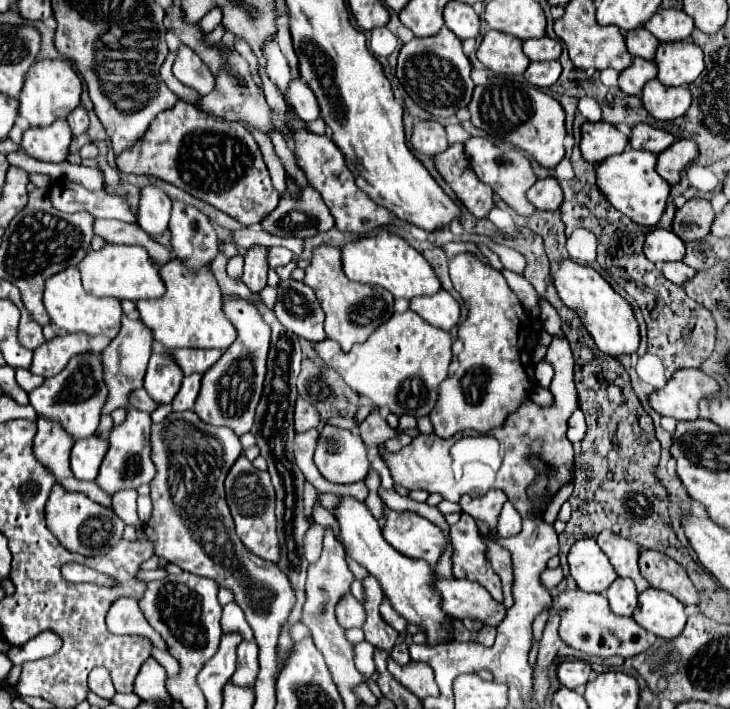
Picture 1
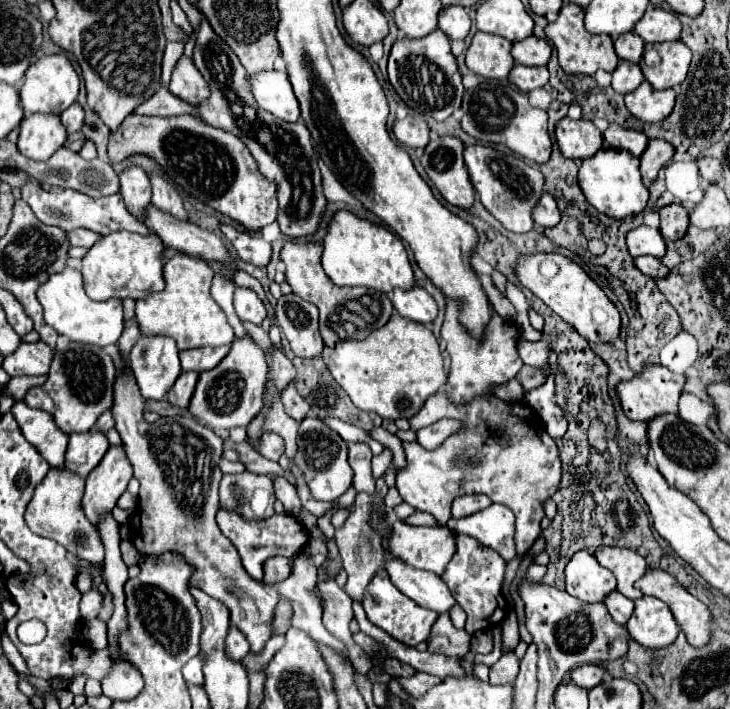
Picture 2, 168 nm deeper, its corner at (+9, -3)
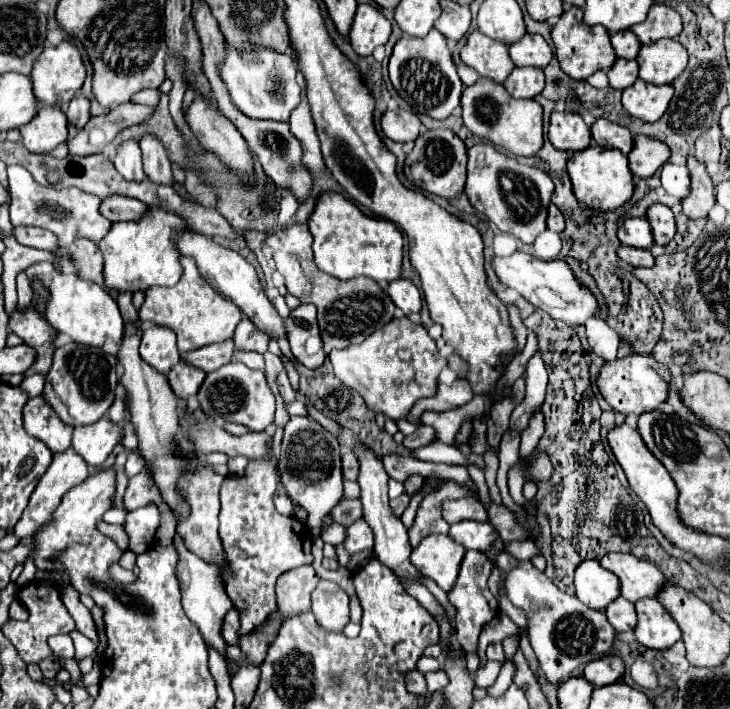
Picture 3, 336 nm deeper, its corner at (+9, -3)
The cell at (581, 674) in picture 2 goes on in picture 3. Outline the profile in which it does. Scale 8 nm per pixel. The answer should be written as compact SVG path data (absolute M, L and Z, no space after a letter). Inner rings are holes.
M604 656L592 660L584 668L584 678L594 686L606 686L620 680L624 674L624 662L618 656Z

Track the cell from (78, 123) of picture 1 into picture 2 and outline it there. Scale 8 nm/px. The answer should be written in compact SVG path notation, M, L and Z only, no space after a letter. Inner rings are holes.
M74 102L70 108L66 108L60 116L62 116L62 124L66 126L68 134L78 132L82 128L82 124L84 124L84 110L82 110L82 106L78 102Z

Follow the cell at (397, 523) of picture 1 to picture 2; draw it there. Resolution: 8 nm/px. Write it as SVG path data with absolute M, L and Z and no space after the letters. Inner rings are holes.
M396 520L392 524L390 552L414 568L442 576L456 552L456 538L446 526L408 526Z

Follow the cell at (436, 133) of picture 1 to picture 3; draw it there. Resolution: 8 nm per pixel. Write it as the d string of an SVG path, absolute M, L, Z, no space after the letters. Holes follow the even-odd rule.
M388 110L382 116L382 132L394 142L414 142L420 136L420 118L408 110Z

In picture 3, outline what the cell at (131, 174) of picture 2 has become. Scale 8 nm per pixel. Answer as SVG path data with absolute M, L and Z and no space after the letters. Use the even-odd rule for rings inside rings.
M132 140L124 142L118 148L118 154L114 158L114 166L120 172L120 176L128 182L142 182L144 170L142 170L142 158L140 158L140 146Z

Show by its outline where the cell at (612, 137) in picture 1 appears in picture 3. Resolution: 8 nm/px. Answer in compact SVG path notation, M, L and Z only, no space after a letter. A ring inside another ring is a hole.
M552 112L548 126L548 140L554 148L564 152L580 152L592 144L592 132L580 114Z

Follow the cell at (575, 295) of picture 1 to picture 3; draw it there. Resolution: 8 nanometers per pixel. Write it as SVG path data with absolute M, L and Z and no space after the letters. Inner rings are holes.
M514 252L506 258L496 256L492 264L502 284L518 290L538 310L544 310L546 314L566 322L568 326L582 326L588 318L598 316L600 308L596 296L584 284L580 284L580 280L564 260L540 260L526 252Z

